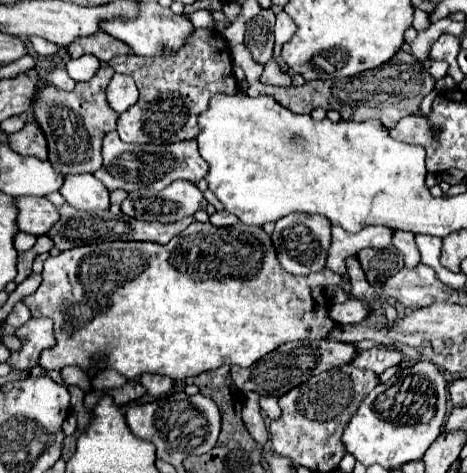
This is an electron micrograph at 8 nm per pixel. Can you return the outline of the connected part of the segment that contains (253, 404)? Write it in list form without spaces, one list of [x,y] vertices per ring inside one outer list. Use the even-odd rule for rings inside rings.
[[[247,392],[247,402],[243,406],[243,420],[245,426],[249,430],[249,434],[261,444],[265,446],[269,440],[263,416],[261,416],[261,408],[259,408],[259,394],[257,392]]]

